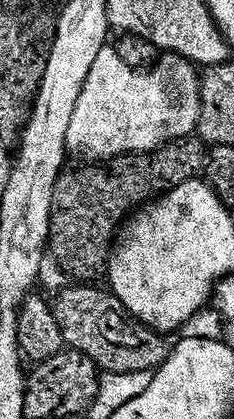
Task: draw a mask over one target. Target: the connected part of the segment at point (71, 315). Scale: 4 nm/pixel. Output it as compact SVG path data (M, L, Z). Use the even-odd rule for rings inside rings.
M79 283L74 287L67 287L63 289L62 292L58 294L53 301L53 312L57 323L61 327L64 338L69 339L70 348L76 349L81 355L85 355L89 359L93 359L93 363L98 367L103 373L151 373L154 370L159 369L166 361L167 354L169 352L169 344L167 345L168 338L164 334L156 333L154 329L150 329L149 326L144 325L143 322L138 321L134 315L121 303L121 299L117 299L115 294L108 291L106 288L95 289L99 287L92 287L87 283Z

